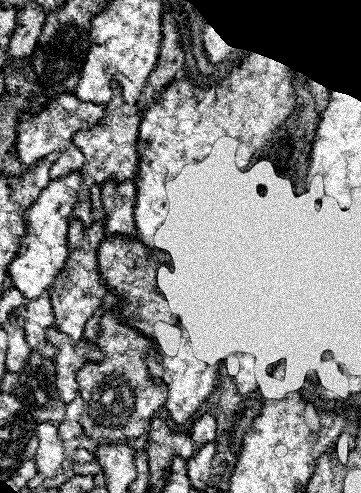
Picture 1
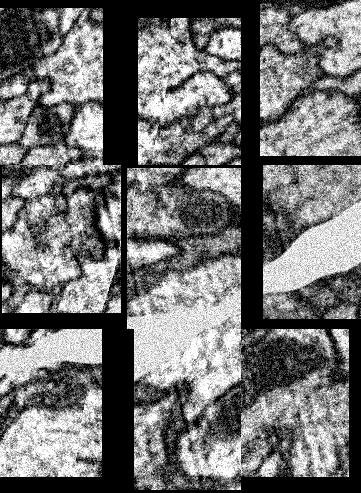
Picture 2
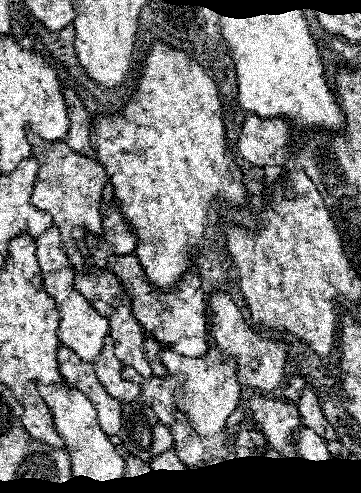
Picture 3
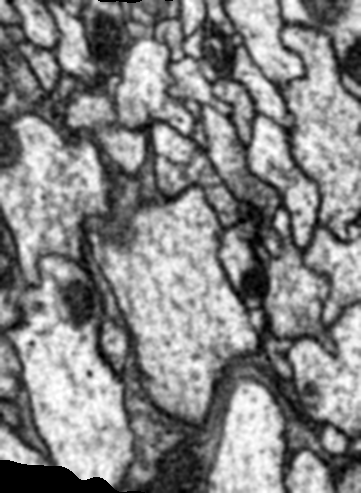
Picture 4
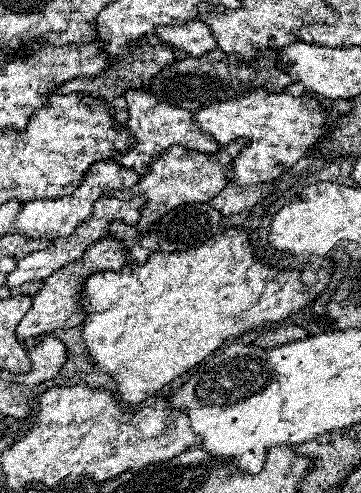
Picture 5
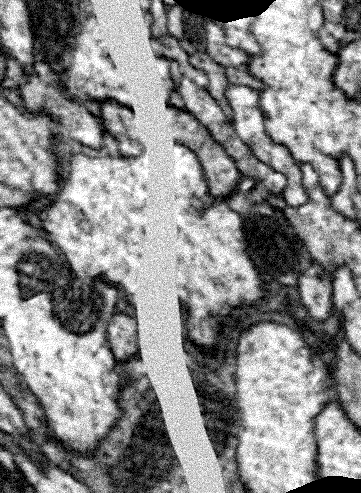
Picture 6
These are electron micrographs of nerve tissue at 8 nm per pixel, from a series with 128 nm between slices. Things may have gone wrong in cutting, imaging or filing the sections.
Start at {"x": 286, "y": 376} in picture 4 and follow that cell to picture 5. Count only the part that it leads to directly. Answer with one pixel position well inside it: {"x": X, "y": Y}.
{"x": 235, "y": 199}

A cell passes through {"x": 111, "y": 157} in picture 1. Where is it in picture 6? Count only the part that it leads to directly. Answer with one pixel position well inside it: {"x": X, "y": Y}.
{"x": 333, "y": 241}

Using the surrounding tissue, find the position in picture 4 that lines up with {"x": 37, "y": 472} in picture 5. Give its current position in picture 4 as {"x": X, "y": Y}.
{"x": 8, "y": 116}

